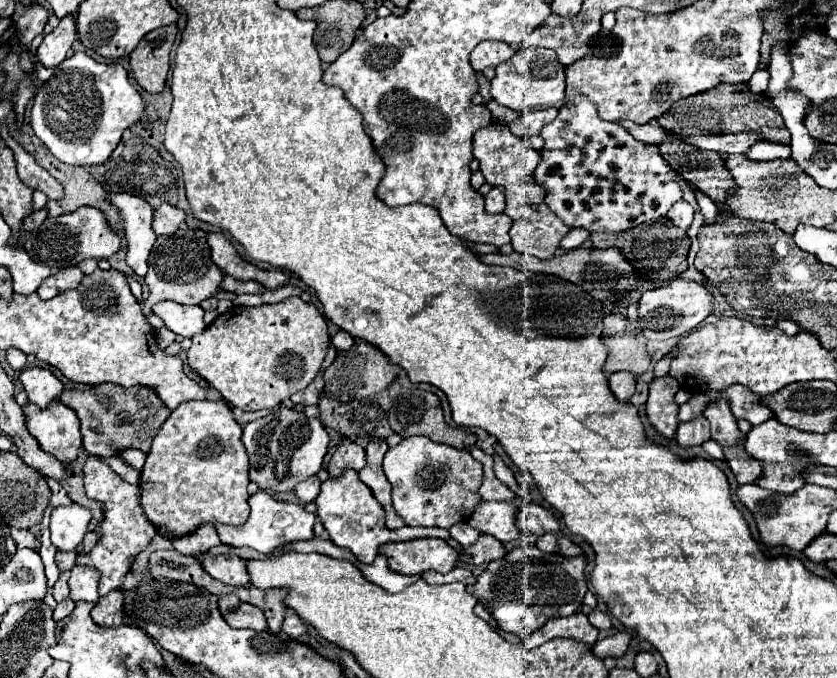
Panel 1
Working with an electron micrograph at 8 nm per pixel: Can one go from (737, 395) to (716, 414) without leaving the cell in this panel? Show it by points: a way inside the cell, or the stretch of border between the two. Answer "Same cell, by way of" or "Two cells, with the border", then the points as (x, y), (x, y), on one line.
Two cells, with the border (710, 402), (715, 402), (717, 398), (721, 397), (727, 398), (727, 402), (730, 402), (730, 409), (737, 420)

